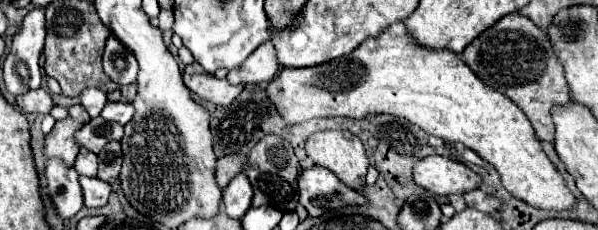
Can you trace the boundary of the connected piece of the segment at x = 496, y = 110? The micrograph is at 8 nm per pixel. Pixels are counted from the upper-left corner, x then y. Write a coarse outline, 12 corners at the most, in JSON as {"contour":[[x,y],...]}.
{"contour":[[403,21],[267,85],[287,123],[389,113],[575,203],[523,111]]}

